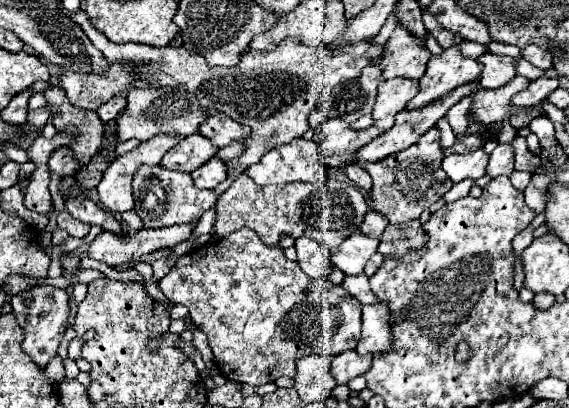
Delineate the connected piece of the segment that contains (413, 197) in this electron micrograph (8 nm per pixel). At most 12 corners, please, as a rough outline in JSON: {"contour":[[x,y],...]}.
{"contour":[[440,130],[380,162],[360,162],[374,210],[418,218],[450,188]]}

